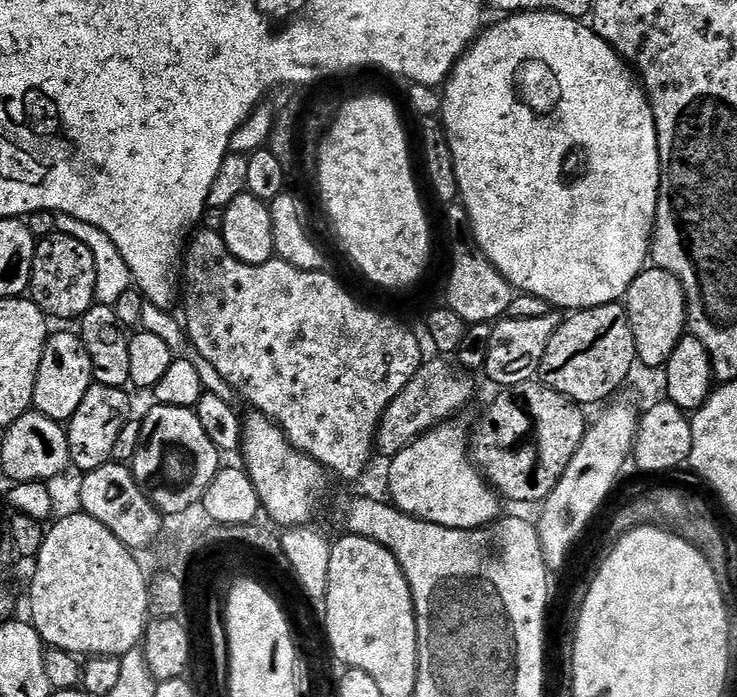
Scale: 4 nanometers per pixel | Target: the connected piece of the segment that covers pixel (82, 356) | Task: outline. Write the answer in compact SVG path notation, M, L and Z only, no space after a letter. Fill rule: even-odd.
M53 331L44 343L42 362L38 366L32 395L32 408L46 418L67 422L78 410L78 406L82 406L82 398L86 398L86 390L92 387L93 383L92 367L84 341L75 331Z

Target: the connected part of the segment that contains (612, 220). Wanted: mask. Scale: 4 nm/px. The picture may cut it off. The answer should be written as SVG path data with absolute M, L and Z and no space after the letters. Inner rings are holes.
M524 11L515 14L505 15L500 18L497 24L489 23L481 31L480 35L465 49L464 55L457 60L452 72L449 73L446 83L442 88L442 123L444 133L447 136L450 154L452 155L453 170L456 175L456 190L459 203L462 205L466 217L467 227L472 227L471 239L475 247L483 254L488 261L510 282L517 293L532 295L540 298L549 306L556 310L565 310L569 313L581 312L584 308L597 308L607 304L615 304L623 301L628 295L628 287L644 271L650 260L650 245L652 243L652 226L656 222L656 207L660 197L660 155L658 154L658 138L656 137L656 123L652 117L652 109L648 106L648 97L644 94L644 89L634 79L633 73L626 67L625 61L621 60L617 52L613 50L601 36L587 23L581 22L574 17L564 17L560 13L546 11Z

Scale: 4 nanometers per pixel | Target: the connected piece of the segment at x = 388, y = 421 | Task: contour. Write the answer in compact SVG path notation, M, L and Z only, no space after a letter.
M436 359L440 360L432 360L429 364L428 361L421 363L414 378L410 378L408 385L398 394L398 398L394 398L394 402L390 402L390 406L386 406L380 419L380 425L376 428L374 445L375 451L381 452L385 458L398 455L401 450L410 446L424 433L432 431L436 425L451 421L455 417L452 415L471 398L471 382L466 377L459 376L444 361L447 359Z

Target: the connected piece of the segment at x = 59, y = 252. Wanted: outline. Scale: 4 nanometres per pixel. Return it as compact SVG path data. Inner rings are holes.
M53 234L41 239L36 245L28 292L44 315L53 321L75 321L84 316L96 298L94 254L90 254L90 250L86 250L78 238Z

